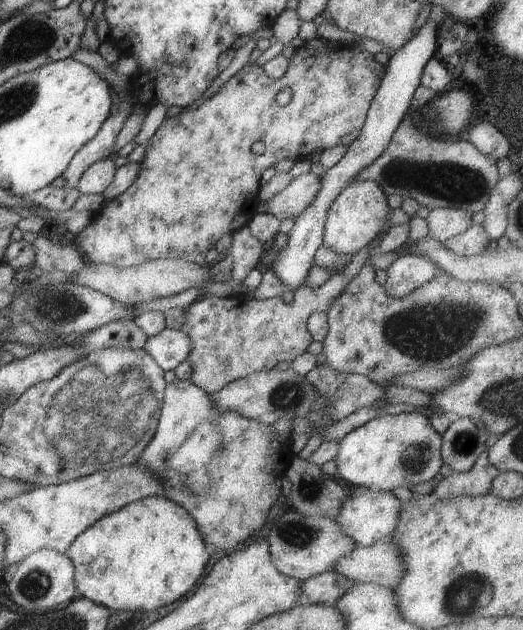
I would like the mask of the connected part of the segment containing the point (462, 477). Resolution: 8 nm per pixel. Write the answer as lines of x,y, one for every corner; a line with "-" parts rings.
483,453
466,472
453,472
443,478
436,490
435,498
453,498
455,496
482,496
489,493
493,478
499,470
491,465
488,454

